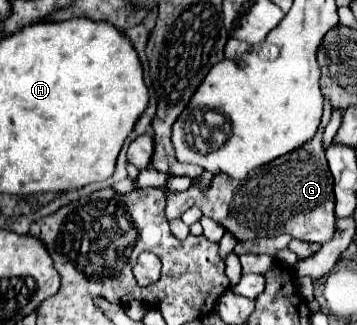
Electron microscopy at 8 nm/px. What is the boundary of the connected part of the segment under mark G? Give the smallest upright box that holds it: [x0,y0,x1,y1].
[112,115,334,243]

